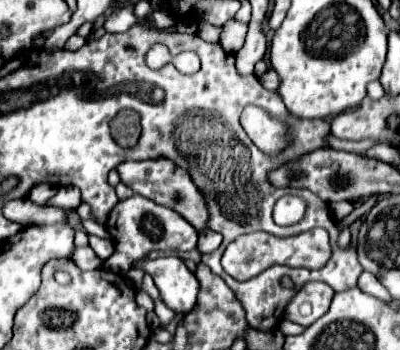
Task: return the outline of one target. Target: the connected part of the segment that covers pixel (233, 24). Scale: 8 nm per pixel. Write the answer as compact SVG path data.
M229 19L223 27L221 27L221 47L227 51L227 53L237 53L239 47L243 45L245 41L245 35L247 35L247 25L245 23L239 23L235 19Z

